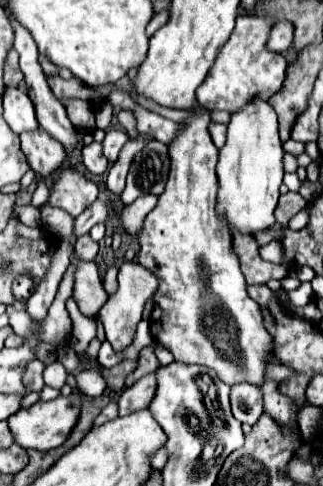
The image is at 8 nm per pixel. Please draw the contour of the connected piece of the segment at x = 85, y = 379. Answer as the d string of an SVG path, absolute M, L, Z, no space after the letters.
M81 371L75 379L77 379L79 389L81 389L85 395L89 395L89 397L101 395L101 393L105 391L105 387L107 387L107 385L105 385L105 379L99 377L97 371Z

